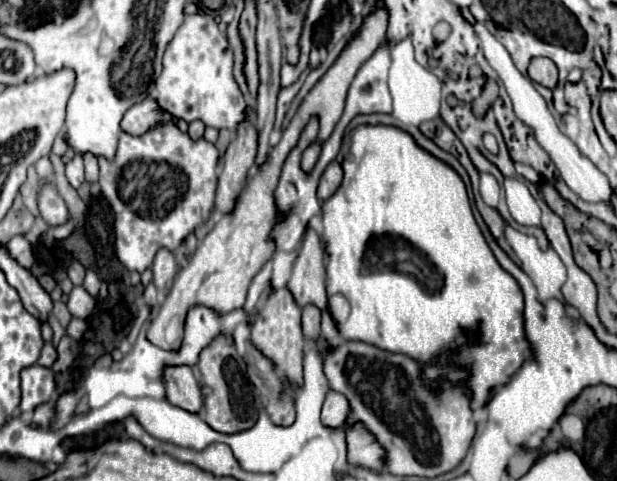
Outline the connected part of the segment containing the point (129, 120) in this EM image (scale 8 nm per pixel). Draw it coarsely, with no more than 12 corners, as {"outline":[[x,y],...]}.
{"outline":[[154,98],[134,104],[122,118],[126,134],[140,136],[172,116]]}

